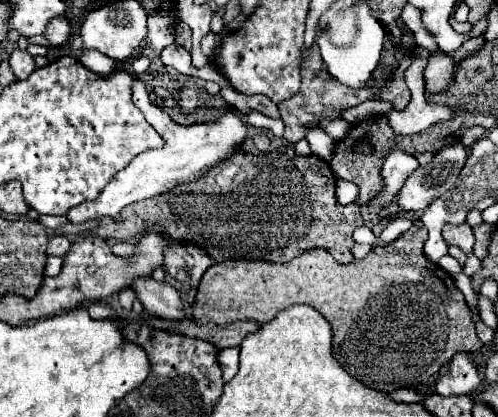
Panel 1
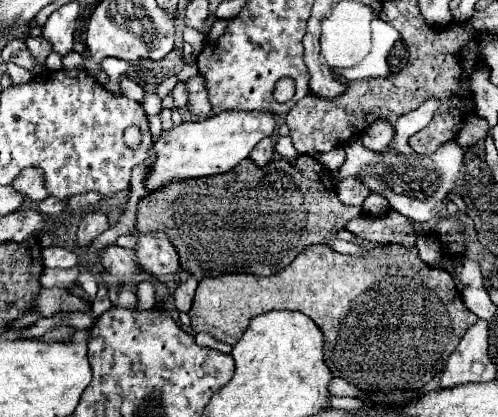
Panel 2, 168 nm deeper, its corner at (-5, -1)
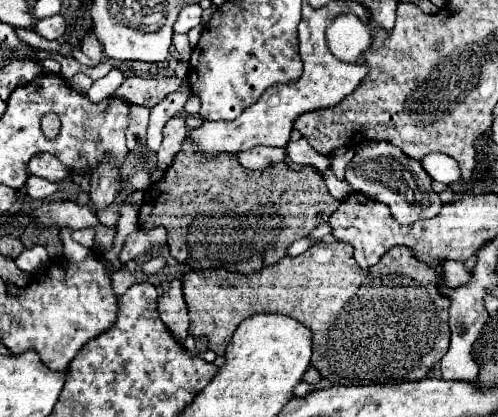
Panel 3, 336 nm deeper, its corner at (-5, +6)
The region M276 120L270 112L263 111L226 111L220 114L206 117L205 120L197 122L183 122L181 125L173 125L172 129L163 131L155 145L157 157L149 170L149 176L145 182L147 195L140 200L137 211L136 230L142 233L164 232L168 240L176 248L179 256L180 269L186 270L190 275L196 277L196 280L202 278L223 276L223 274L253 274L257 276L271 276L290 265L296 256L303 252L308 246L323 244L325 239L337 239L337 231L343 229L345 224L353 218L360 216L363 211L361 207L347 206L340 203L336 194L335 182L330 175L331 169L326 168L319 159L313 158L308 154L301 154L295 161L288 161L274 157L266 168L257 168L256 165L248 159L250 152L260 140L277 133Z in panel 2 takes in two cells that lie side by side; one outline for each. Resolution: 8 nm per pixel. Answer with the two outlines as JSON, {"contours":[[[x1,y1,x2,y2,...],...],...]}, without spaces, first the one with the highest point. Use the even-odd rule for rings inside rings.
{"contours":[[[226,111,216,115,212,114,211,117,206,117,202,121,183,122,179,126,173,125,172,129,163,131,156,142,157,157,145,182,147,193,156,191,158,188,164,187,165,184,171,184,176,180,213,176,232,171,239,162,248,159,250,152,260,140,277,133,276,125,274,115,263,111]],[[301,154,295,161,274,157,266,168,257,168,251,160,244,159,228,173,176,180,171,182,171,184,165,184,164,187,160,187,156,191,147,193,138,204,136,230,142,233,164,232,168,236,169,242,173,244,173,248,176,248,180,269,186,270,190,275,196,277,197,281,207,277,223,276,223,274,271,276,290,265,296,259,296,256,308,248,308,246,323,244,323,241,329,238,337,239,337,231,341,230,341,228,343,229,348,221,360,216,360,213,363,211,361,207,347,206,347,204,340,203,330,171,331,169,321,164,319,159,313,158,313,156,308,154]]]}

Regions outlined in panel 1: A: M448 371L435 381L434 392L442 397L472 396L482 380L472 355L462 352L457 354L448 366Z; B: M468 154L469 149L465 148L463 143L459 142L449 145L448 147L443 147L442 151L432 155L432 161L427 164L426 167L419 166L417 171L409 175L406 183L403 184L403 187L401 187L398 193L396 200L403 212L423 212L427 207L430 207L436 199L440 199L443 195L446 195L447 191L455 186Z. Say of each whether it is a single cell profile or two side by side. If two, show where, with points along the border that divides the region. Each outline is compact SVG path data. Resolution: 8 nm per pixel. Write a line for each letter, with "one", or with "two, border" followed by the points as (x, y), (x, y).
A: one
B: one

